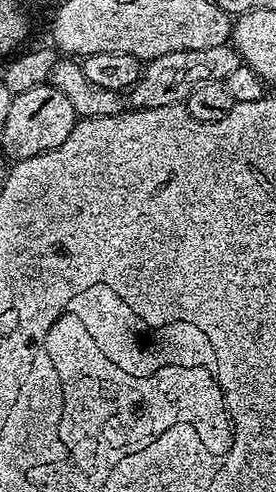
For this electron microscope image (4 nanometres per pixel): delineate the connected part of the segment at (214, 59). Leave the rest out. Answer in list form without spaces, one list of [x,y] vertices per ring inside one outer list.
[[[227,45],[198,48],[186,52],[166,52],[166,56],[147,59],[143,63],[140,77],[132,83],[126,94],[126,102],[133,110],[153,110],[163,106],[183,103],[190,92],[203,82],[221,82],[230,77],[242,63]]]

